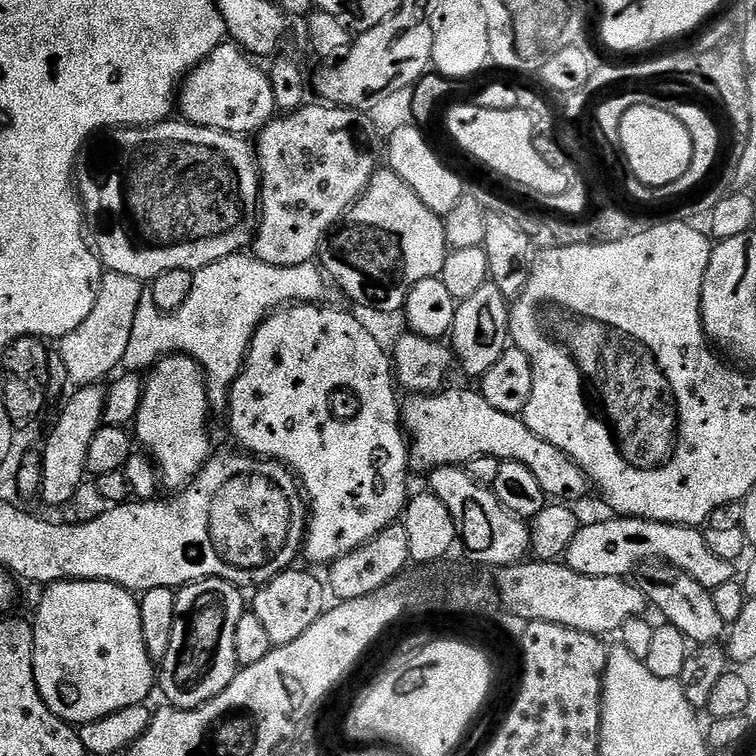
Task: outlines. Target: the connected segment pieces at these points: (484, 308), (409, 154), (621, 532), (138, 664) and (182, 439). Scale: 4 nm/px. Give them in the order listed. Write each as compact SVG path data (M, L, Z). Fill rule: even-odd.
M491 282L477 290L471 298L459 301L454 318L454 326L450 333L450 347L455 359L464 367L464 372L473 378L479 378L502 358L505 348L509 347L510 337L508 334L508 313L510 300L498 290L498 286Z
M407 123L394 129L389 140L387 137L387 167L394 174L398 174L398 178L402 178L402 182L406 182L406 186L410 186L410 190L414 190L414 194L418 194L418 198L422 198L422 202L426 202L426 206L434 210L434 214L443 218L450 214L450 210L454 210L454 206L458 206L458 202L466 194L466 188L460 181L459 174L440 161L439 154L428 145L427 138L420 133L423 131L415 123Z
M611 518L597 524L585 523L574 534L574 542L562 558L570 570L587 576L619 576L628 578L641 567L642 562L663 562L685 572L709 590L722 586L734 578L733 561L718 558L704 541L704 532L696 526L663 524L653 520Z
M60 580L57 584L49 584L43 589L40 596L40 605L36 608L36 620L32 624L34 634L34 678L38 682L40 697L50 706L50 710L60 720L67 724L82 725L94 722L98 718L106 718L118 710L126 710L126 706L138 706L145 703L151 694L152 688L158 684L158 668L146 650L146 642L142 638L142 614L140 613L139 599L133 593L127 592L122 586L111 584L109 580Z
M179 354L161 356L144 380L144 397L134 421L134 440L150 453L165 489L185 488L213 455L214 449L208 441L208 416L208 386L198 362Z

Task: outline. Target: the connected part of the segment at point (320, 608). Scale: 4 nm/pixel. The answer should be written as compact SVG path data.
M293 566L255 589L256 597L253 600L251 597L250 611L258 614L272 645L289 644L294 642L294 638L302 638L302 634L306 634L306 630L310 630L310 626L324 615L324 592L326 596L326 584L321 577L319 580L314 573L303 572L300 566Z

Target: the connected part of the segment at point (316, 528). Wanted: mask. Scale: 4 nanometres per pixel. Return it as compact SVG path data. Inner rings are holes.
M319 303L293 304L285 306L263 320L256 327L252 341L248 347L248 357L244 360L238 378L232 384L228 395L228 428L237 440L239 447L245 453L258 456L266 460L275 460L277 464L284 465L296 477L304 494L309 510L308 531L304 537L302 549L303 559L312 564L331 566L338 558L358 550L370 538L374 538L386 526L397 523L404 515L404 507L408 505L410 491L408 492L408 472L410 473L410 444L402 427L402 404L396 401L398 384L394 379L394 360L382 345L376 341L376 336L356 316L343 312L340 308L320 308Z

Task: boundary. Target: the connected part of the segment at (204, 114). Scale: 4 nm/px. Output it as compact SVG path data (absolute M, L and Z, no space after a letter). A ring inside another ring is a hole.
M225 42L208 55L195 70L189 72L184 83L178 89L178 112L189 124L200 128L216 128L219 132L231 132L237 136L247 137L248 132L258 134L277 115L278 109L272 83L265 69L252 68L249 59L239 44Z

